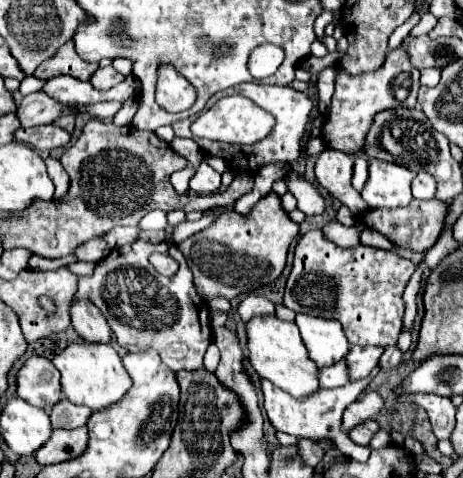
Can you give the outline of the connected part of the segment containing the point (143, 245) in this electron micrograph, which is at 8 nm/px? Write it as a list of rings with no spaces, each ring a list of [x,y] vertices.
[[[141,239],[113,249],[107,257],[97,261],[91,275],[79,277],[79,291],[75,297],[91,299],[103,311],[117,343],[127,351],[155,349],[171,371],[197,371],[203,367],[203,355],[213,341],[209,309],[197,295],[191,269],[177,245],[171,243],[167,247],[167,255],[179,263],[179,271],[171,277],[161,275],[149,263],[153,253],[155,245]]]

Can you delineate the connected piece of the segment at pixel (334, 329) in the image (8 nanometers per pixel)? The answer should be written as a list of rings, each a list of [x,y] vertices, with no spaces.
[[[297,313],[295,323],[301,331],[309,357],[315,361],[317,367],[333,365],[333,363],[341,361],[345,357],[345,353],[349,351],[347,339],[337,321]]]

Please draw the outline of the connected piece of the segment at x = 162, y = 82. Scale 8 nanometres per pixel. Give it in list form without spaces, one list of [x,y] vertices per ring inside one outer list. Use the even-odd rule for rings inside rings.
[[[171,63],[160,64],[157,74],[155,101],[159,107],[169,113],[177,113],[189,109],[195,103],[195,87]]]

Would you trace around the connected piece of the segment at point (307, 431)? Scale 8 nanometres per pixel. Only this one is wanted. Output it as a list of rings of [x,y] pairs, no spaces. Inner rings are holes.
[[[261,379],[261,389],[263,389],[263,397],[265,397],[265,411],[267,417],[271,421],[271,425],[277,431],[285,431],[289,435],[295,437],[309,437],[309,439],[333,439],[337,441],[339,451],[345,455],[346,458],[355,459],[359,462],[365,462],[369,459],[371,447],[357,445],[339,431],[341,427],[341,415],[345,411],[345,407],[349,403],[353,403],[357,399],[357,395],[365,389],[365,381],[357,381],[357,383],[347,383],[343,387],[335,387],[335,389],[317,389],[313,395],[307,397],[291,397],[289,393],[285,393],[283,389],[277,389],[271,381]]]

